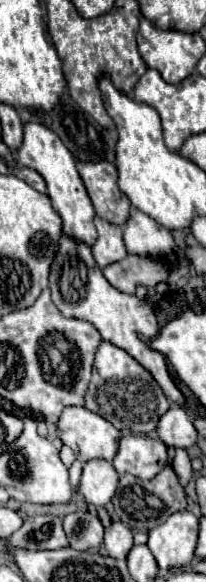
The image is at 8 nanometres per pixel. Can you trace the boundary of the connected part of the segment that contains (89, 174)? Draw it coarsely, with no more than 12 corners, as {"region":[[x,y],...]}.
{"region":[[77,161],[95,213],[115,225],[129,217],[113,163]]}

